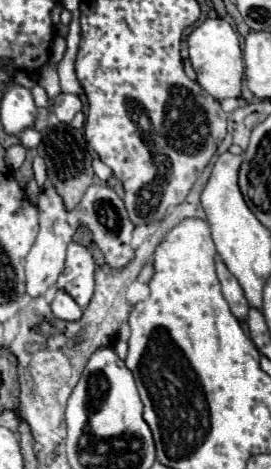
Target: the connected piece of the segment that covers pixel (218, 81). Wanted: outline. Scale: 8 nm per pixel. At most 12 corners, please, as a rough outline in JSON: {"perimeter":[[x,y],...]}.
{"perimeter":[[223,18],[189,36],[197,82],[217,100],[241,96],[243,54]]}

